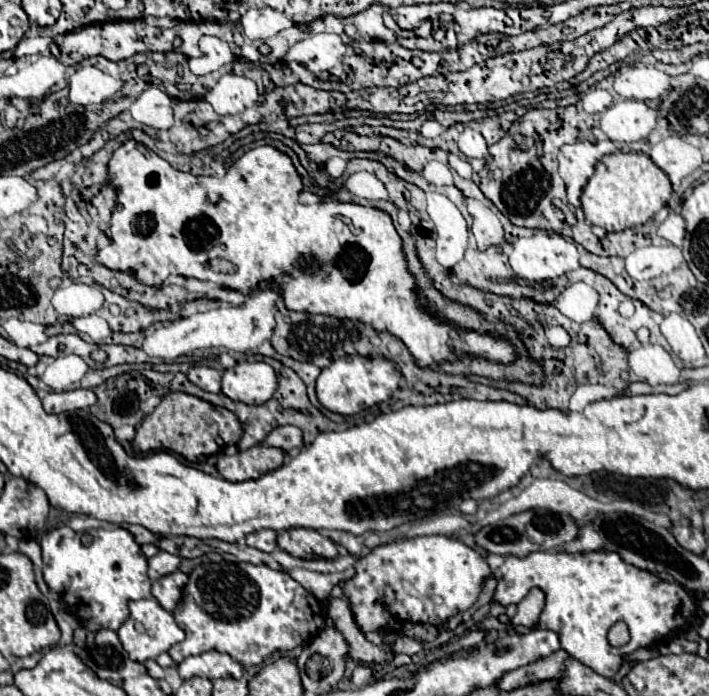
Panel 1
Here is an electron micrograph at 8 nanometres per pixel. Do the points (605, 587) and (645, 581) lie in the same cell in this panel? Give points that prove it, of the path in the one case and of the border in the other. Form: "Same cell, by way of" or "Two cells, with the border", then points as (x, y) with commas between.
Same cell, by way of (624, 583)

